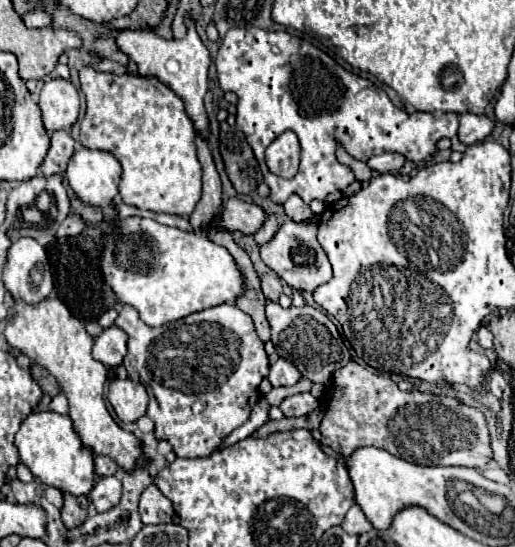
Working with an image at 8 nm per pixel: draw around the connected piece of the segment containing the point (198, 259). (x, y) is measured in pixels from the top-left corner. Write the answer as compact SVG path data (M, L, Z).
M125 218L113 228L115 230L109 234L103 250L103 276L117 298L123 304L133 306L145 324L163 326L165 322L181 320L193 312L201 312L217 304L235 304L237 298L245 294L245 278L233 256L225 248L213 244L207 236L201 236L201 232L183 232L149 218Z

